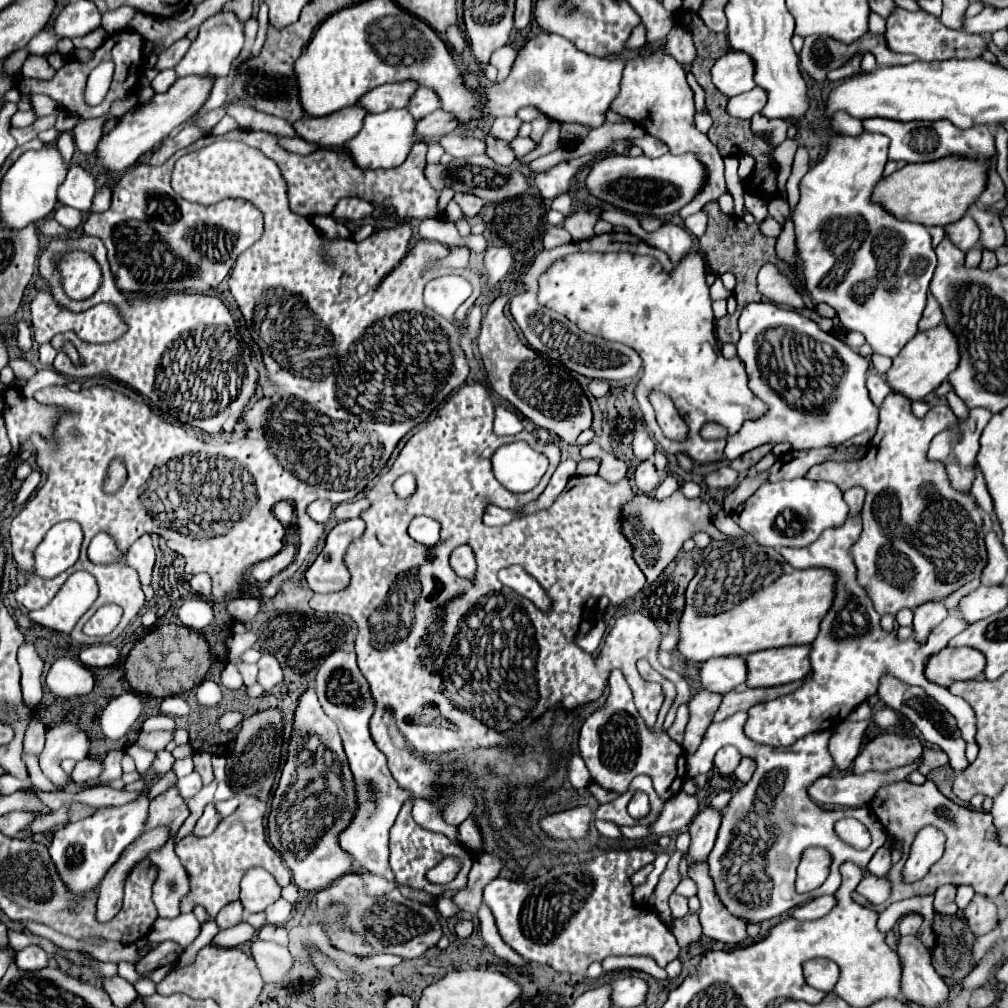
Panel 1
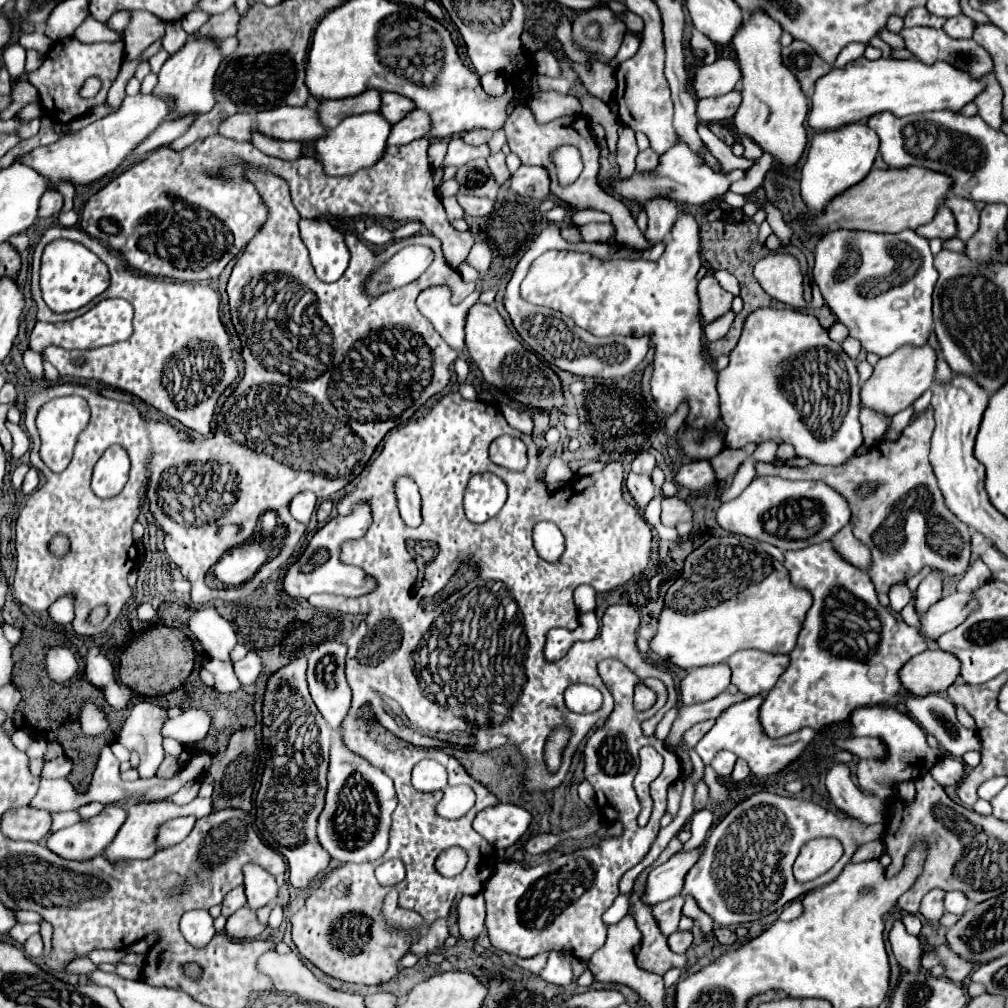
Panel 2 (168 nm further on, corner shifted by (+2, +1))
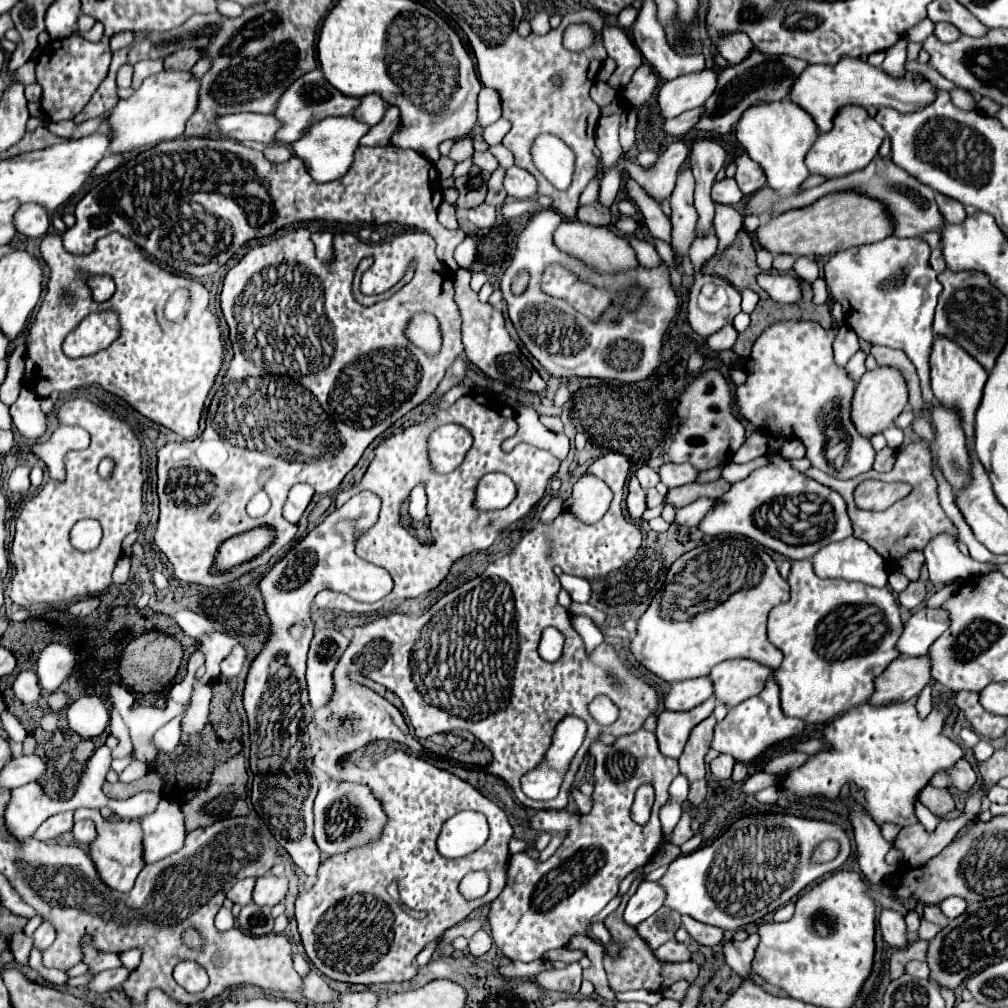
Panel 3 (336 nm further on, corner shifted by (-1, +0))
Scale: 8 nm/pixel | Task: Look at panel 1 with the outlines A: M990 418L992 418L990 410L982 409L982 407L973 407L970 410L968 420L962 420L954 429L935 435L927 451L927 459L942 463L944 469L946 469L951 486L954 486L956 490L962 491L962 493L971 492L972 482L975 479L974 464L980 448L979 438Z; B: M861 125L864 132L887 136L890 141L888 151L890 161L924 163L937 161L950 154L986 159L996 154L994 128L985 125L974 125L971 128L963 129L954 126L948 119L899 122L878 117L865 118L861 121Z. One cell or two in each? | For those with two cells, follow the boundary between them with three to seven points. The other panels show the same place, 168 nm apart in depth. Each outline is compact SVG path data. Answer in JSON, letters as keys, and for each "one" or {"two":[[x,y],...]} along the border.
{"A":"one","B":"one"}

